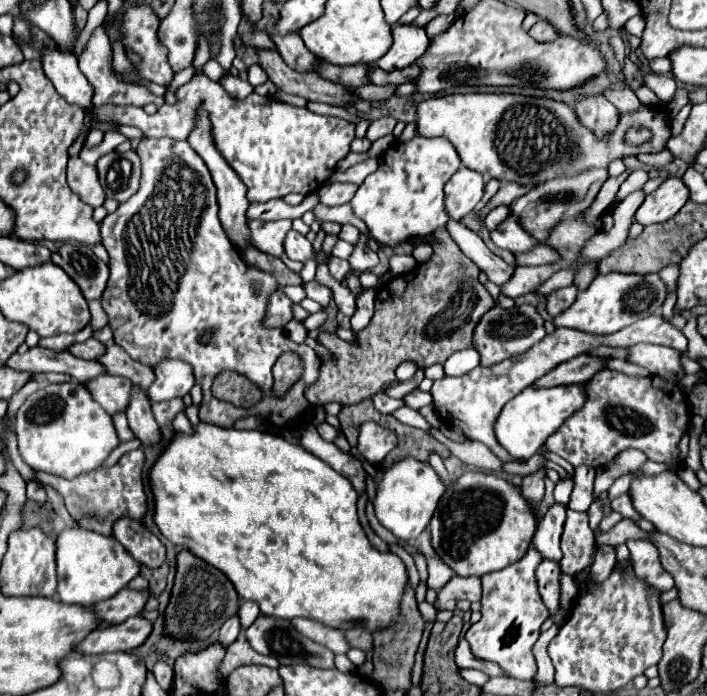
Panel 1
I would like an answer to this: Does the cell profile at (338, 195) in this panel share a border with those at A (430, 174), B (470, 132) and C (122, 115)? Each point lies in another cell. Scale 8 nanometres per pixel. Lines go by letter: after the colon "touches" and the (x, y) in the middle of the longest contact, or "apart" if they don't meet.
A: touches (353, 194)
B: apart
C: touches (321, 186)

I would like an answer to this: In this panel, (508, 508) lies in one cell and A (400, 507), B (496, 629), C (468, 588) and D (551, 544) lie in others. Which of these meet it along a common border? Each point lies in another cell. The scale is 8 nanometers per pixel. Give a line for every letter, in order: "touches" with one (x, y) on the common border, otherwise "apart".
A: touches (437, 506)
B: touches (509, 564)
C: touches (468, 575)
D: touches (535, 530)

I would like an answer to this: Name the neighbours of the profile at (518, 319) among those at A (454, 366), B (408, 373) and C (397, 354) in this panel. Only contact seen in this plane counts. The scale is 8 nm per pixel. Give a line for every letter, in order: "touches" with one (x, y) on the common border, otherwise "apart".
A: touches (479, 352)
B: apart
C: touches (479, 322)

